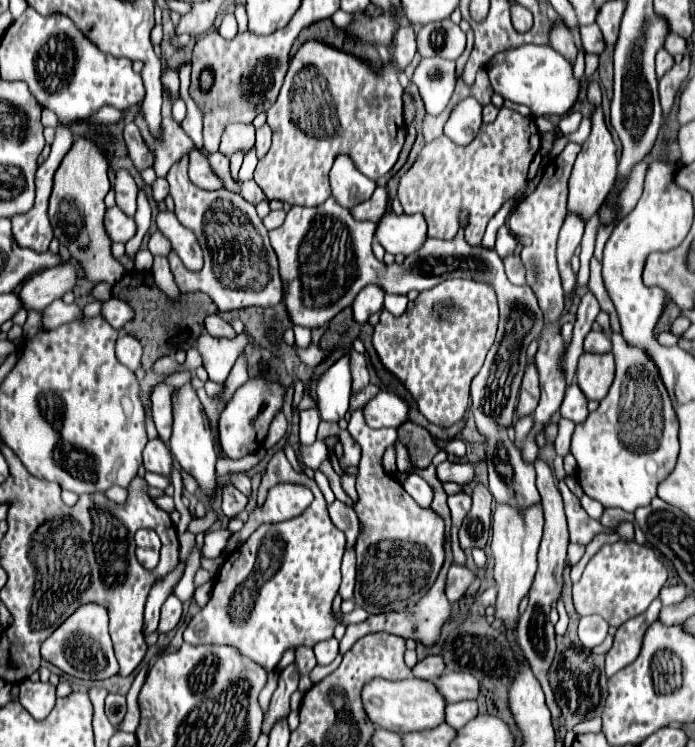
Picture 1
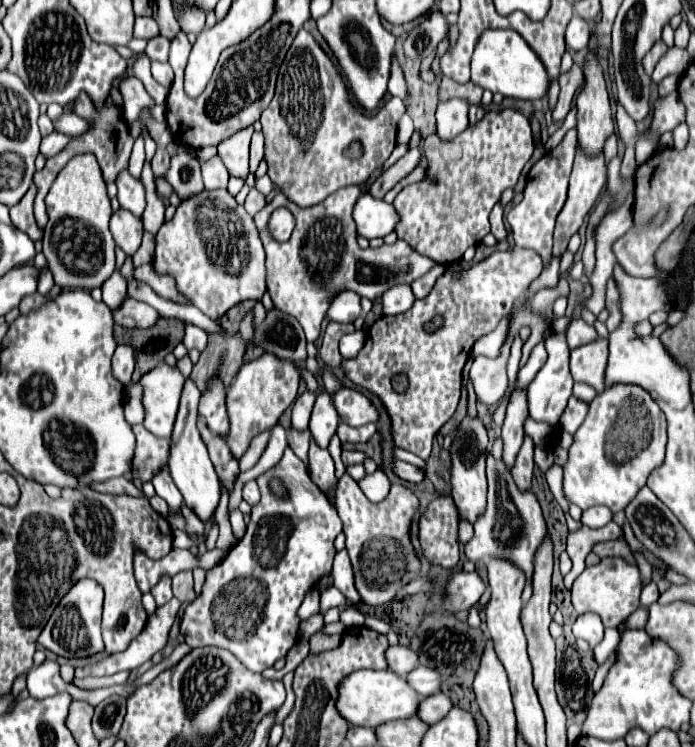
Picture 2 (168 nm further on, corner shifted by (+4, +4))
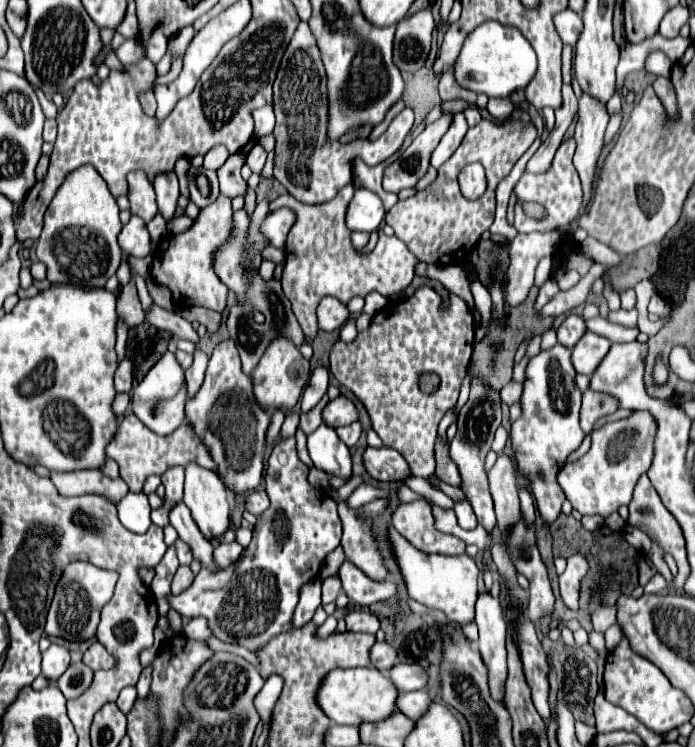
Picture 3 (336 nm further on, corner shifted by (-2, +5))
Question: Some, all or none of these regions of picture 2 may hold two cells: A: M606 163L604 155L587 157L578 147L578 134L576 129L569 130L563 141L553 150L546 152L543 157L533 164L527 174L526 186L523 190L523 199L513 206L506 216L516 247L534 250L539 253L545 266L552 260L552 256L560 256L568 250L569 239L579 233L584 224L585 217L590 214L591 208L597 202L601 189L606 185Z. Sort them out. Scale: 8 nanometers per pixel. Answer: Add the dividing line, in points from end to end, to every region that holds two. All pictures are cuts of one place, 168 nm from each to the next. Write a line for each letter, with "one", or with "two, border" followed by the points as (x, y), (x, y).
A: two, border (577, 146), (567, 183), (567, 195), (555, 219), (551, 248), (554, 254)

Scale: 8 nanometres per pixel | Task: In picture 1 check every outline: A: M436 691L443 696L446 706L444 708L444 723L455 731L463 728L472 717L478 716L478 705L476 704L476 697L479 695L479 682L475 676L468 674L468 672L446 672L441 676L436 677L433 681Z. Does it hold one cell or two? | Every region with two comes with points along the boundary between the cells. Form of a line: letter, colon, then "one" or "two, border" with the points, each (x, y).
A: two, border (475, 700), (461, 699), (446, 703)

